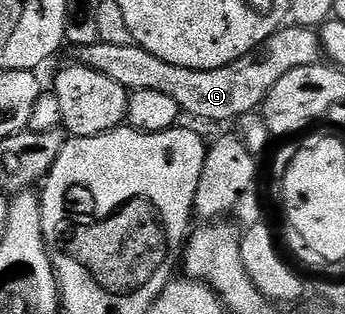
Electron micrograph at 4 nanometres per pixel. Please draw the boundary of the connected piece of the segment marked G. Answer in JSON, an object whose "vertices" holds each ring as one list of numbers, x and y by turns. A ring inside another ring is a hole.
{"vertices":[[293,23,277,29,264,43,257,45,248,55,236,59,236,63,228,63,224,67,216,67,212,71,196,71,188,67,176,67,172,63,164,63,164,59,156,59,148,51,144,51,133,43,117,45,114,41,98,40,95,45,78,49,77,64,87,65,108,79,116,79,120,87,128,91,160,91,176,99,179,110,190,117,199,117,202,121,237,122,238,118,261,110,268,91,288,75,288,71,296,71,296,67,308,67,319,64,323,60,322,43,319,34,312,29,303,29]]}

